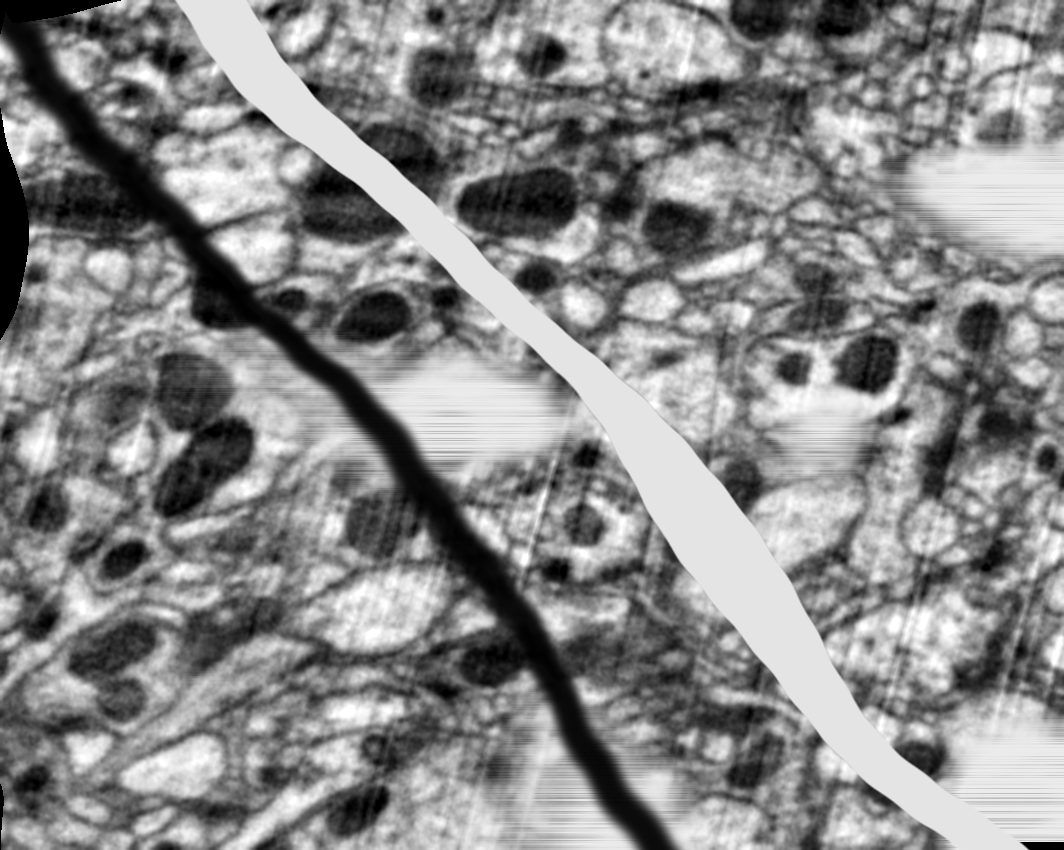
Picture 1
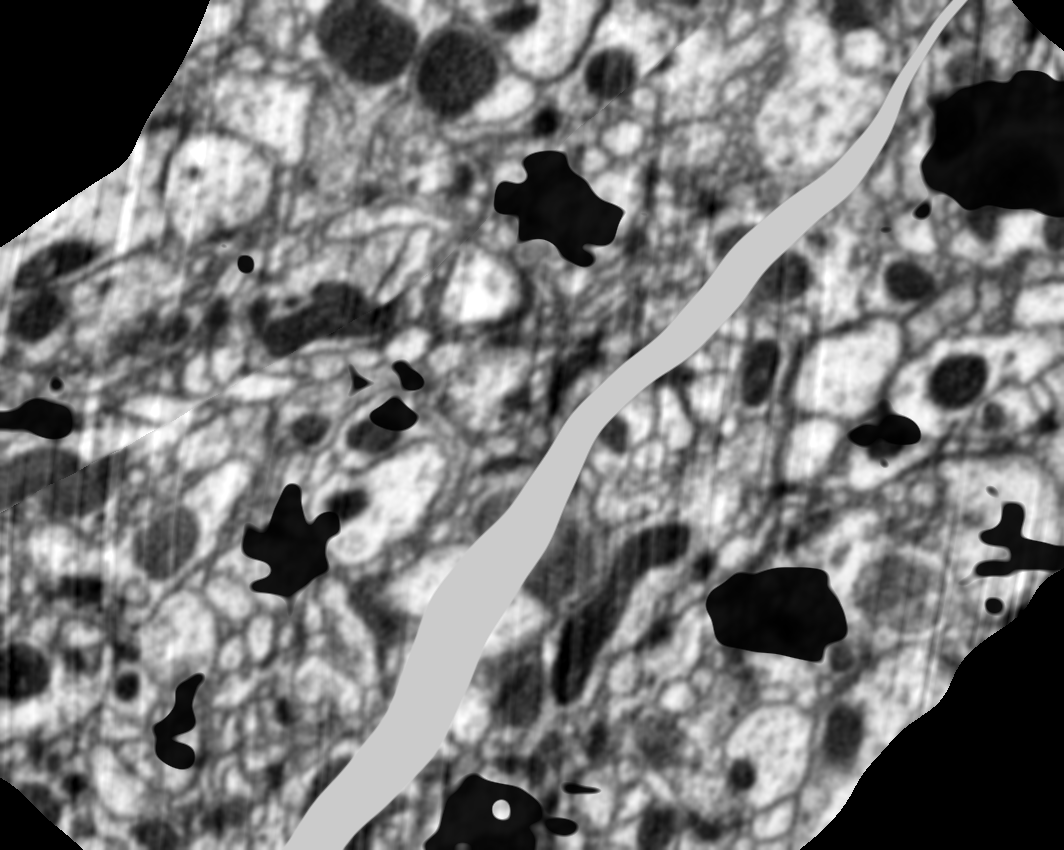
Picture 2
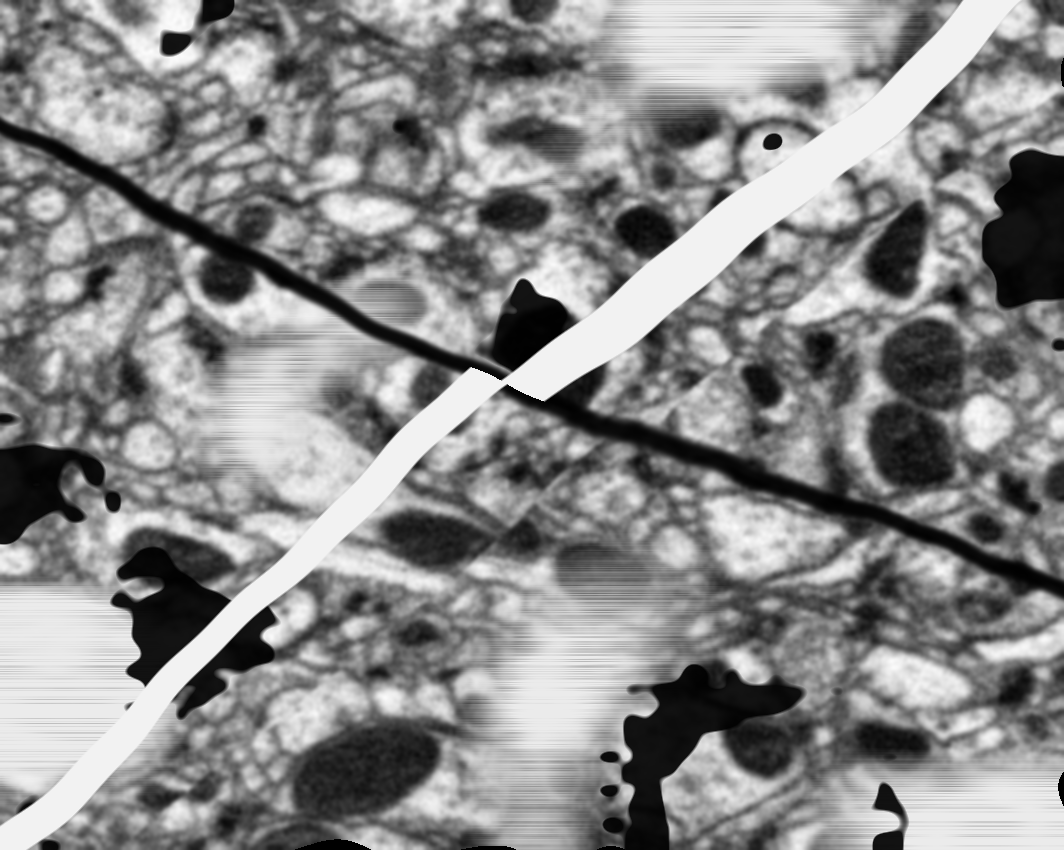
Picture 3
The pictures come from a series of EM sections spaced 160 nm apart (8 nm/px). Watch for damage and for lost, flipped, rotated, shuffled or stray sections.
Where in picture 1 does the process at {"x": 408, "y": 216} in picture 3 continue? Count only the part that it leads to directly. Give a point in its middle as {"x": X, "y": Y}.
{"x": 739, "y": 261}

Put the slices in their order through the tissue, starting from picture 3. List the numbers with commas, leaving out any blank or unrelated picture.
3, 1, 2

